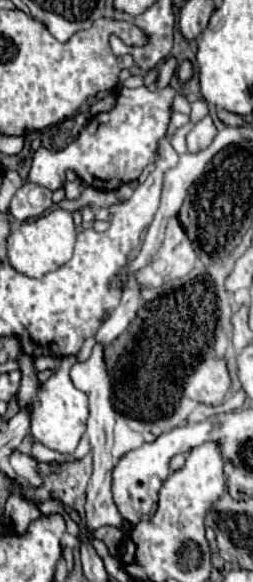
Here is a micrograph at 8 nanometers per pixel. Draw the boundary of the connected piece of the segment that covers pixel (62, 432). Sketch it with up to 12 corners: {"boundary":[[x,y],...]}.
{"boundary":[[63,359],[41,391],[21,361],[31,435],[69,455],[87,429],[87,395]]}

